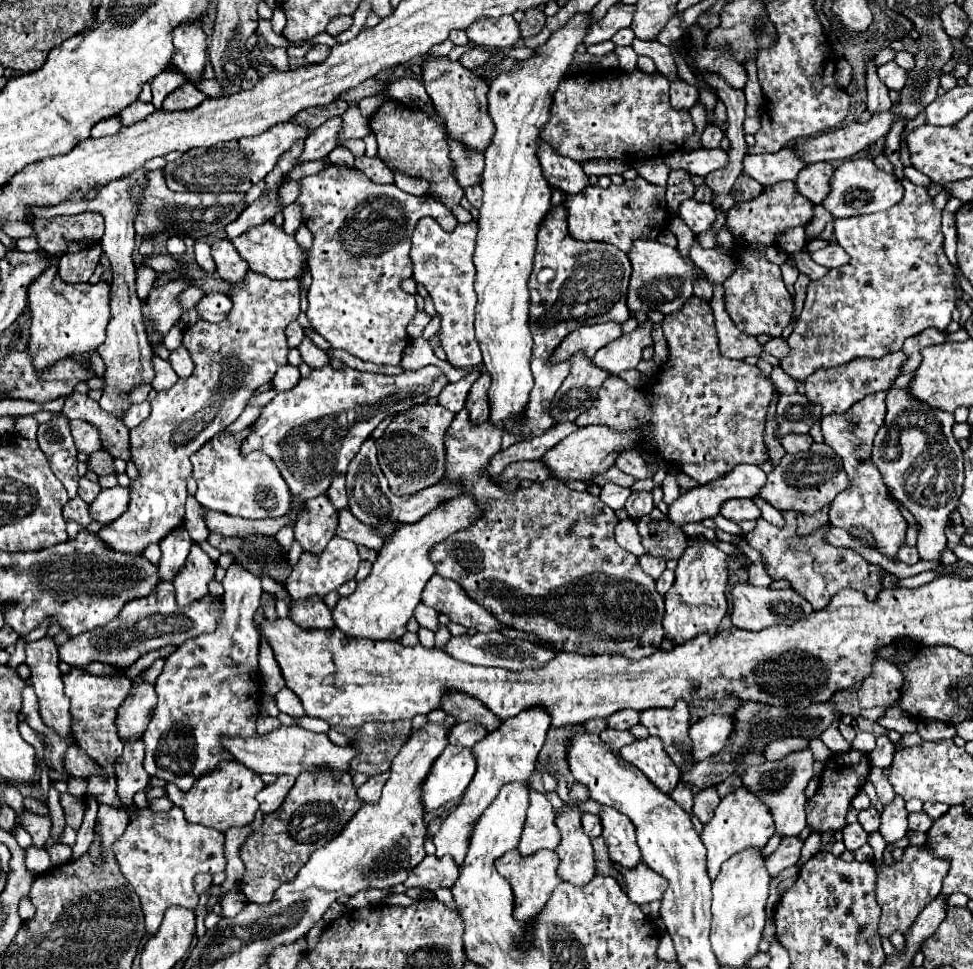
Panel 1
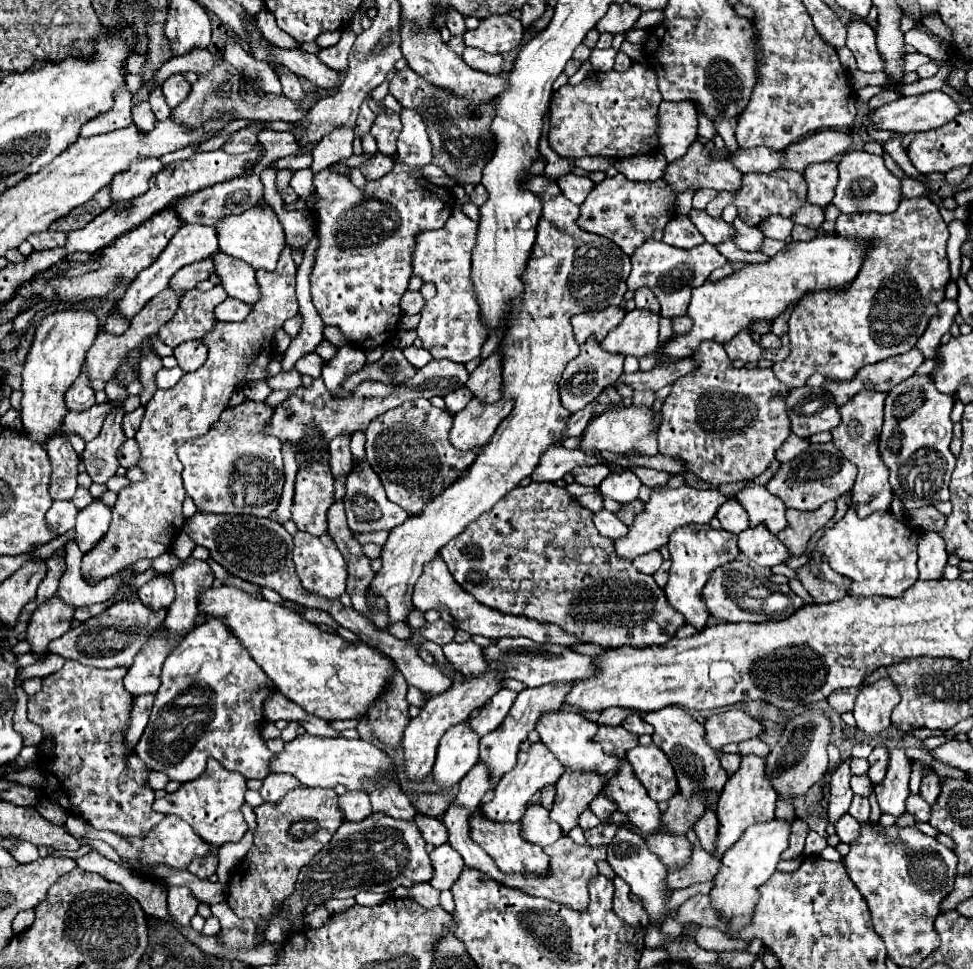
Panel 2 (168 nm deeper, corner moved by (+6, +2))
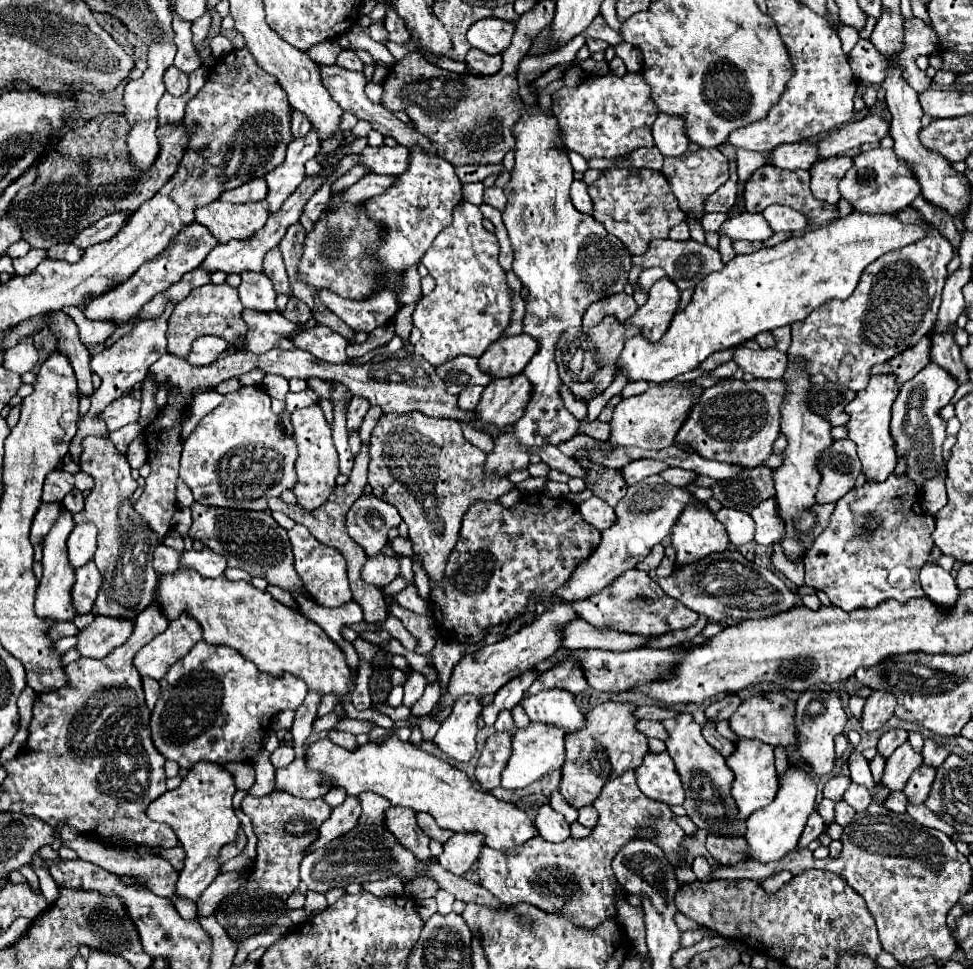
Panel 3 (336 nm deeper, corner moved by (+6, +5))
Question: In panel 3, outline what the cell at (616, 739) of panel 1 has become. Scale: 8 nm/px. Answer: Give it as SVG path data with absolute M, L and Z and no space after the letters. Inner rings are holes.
M605 702L587 712L587 726L565 736L565 764L561 778L561 796L569 806L581 810L583 806L593 804L603 784L621 776L625 770L633 770L643 762L643 756L649 752L647 736L635 730L637 718L633 716L635 704L615 704Z

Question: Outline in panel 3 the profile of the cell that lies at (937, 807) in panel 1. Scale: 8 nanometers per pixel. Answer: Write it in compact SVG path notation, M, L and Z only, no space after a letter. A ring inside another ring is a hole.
M925 740L925 746L923 746L921 756L923 756L923 764L925 764L925 766L939 768L939 766L945 762L945 758L947 758L949 754L947 754L947 750L945 750L943 746L935 744L933 740Z

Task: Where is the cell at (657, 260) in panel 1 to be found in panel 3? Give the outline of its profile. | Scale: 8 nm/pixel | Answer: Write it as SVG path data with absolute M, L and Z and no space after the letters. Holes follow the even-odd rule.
M665 238L665 240L653 240L645 254L633 256L633 266L639 266L639 268L659 266L667 272L667 278L671 282L675 282L675 286L679 290L687 290L687 288L695 288L701 282L701 278L705 278L707 274L721 270L723 262L721 262L721 254L717 250L709 248L707 244L701 244L701 242L695 242L695 240L677 242L677 240Z

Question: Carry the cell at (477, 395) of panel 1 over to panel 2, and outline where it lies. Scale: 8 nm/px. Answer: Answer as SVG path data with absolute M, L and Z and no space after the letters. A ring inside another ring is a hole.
M497 351L479 363L479 367L471 373L467 387L479 401L493 403L501 399L503 373L501 373L501 357Z

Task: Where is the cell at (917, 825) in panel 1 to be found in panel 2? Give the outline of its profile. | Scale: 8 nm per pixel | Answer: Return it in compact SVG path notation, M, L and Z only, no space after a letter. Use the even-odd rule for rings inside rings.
M917 793L917 795L909 795L907 797L907 813L911 813L917 821L929 821L929 805L925 805L925 799Z

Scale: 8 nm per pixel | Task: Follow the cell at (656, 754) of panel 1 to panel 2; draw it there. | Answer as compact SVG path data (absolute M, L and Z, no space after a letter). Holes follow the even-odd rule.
M637 745L627 753L627 761L633 767L635 777L647 789L653 801L669 801L673 795L679 793L675 771L657 745Z

